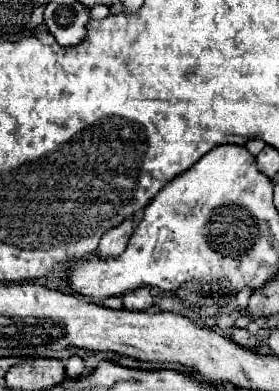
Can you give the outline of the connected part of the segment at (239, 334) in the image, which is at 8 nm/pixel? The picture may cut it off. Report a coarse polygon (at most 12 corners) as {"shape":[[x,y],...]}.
{"shape":[[232,328],[230,338],[242,348],[254,348],[256,338],[246,328]]}

